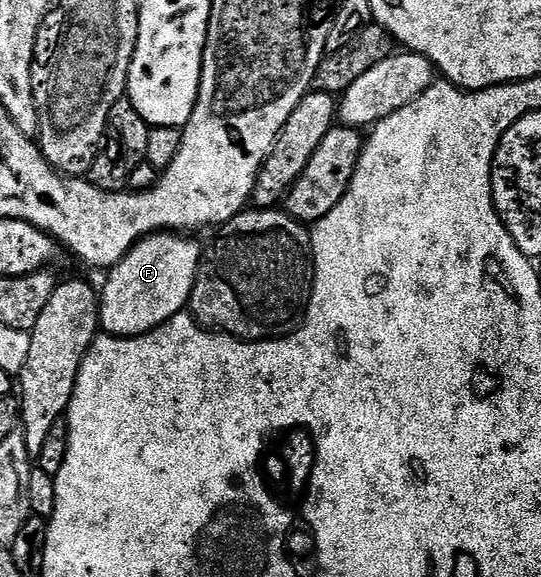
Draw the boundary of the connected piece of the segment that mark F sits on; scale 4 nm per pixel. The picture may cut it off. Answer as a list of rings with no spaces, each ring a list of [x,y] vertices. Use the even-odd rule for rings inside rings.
[[[171,231],[152,233],[140,239],[127,256],[108,272],[104,287],[99,295],[99,323],[106,334],[115,337],[141,337],[162,323],[169,321],[177,313],[184,312],[193,296],[194,283],[203,263],[203,249],[200,245],[187,239],[185,235]]]

